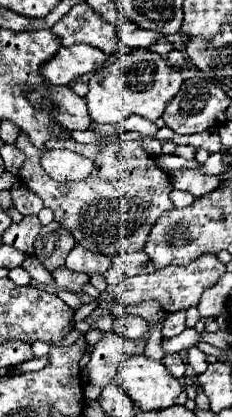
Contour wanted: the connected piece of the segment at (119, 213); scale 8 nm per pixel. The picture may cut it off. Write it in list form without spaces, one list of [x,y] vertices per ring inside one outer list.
[[[24,132],[18,136],[16,146],[26,152],[26,164],[20,172],[22,184],[36,192],[44,200],[44,206],[54,212],[54,220],[62,224],[78,244],[92,252],[112,258],[122,252],[142,250],[156,218],[174,208],[170,200],[170,192],[174,190],[170,176],[162,172],[156,166],[154,156],[140,146],[140,134],[136,132],[122,134],[108,144],[80,144],[72,138],[54,138],[46,142],[46,148],[68,148],[88,156],[96,164],[92,176],[82,182],[66,184],[50,180],[40,166],[40,150],[30,144],[30,138]]]

